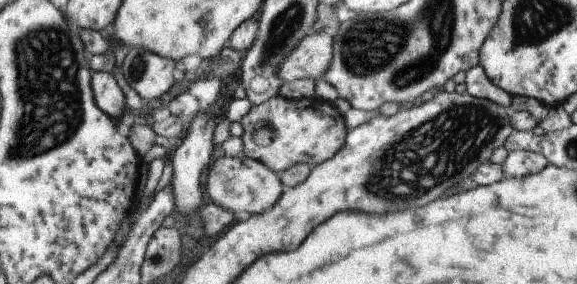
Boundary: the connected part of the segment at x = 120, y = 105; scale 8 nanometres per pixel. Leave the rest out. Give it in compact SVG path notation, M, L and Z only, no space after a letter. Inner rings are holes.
M93 71L90 74L90 89L97 108L117 122L125 108L123 94L113 75L107 72Z

